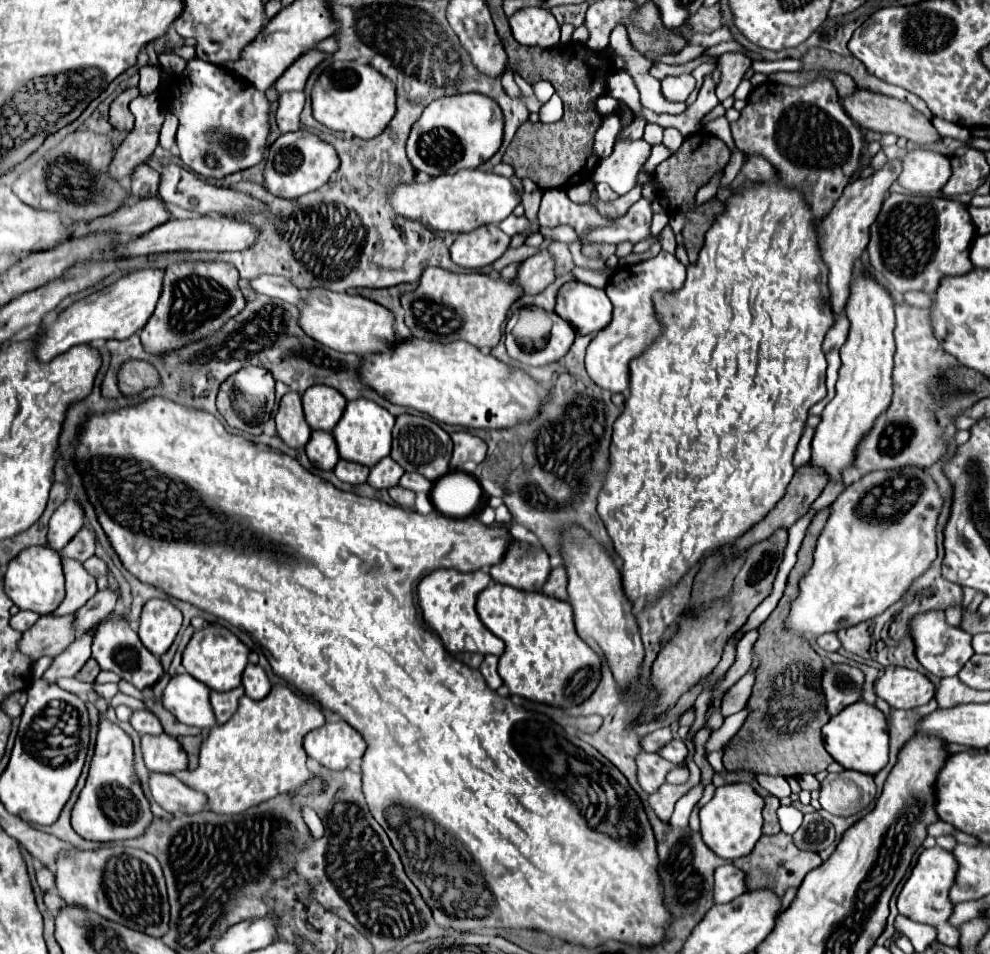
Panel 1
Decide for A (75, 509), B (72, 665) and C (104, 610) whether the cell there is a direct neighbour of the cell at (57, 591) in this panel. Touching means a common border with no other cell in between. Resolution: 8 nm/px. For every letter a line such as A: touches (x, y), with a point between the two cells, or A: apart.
A: touches (54, 549)
B: apart
C: apart

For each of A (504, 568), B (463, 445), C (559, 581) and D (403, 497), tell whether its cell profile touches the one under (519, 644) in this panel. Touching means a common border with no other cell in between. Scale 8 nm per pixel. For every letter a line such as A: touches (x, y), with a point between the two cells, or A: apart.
A: touches (515, 587)
B: apart
C: touches (553, 597)
D: apart

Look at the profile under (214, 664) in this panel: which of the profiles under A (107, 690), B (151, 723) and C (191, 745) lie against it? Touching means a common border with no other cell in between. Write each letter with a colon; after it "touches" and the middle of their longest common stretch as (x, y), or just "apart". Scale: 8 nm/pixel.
A: apart
B: apart
C: apart

